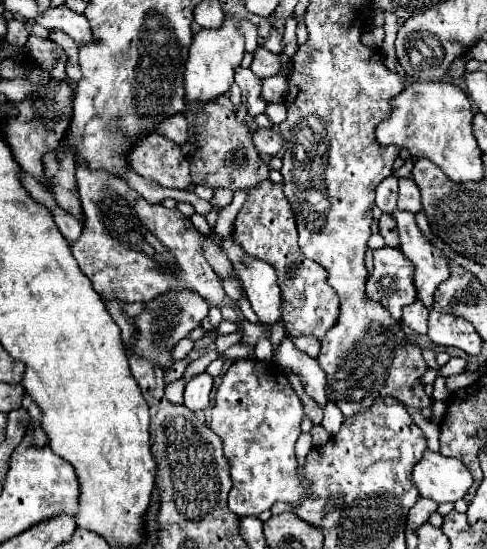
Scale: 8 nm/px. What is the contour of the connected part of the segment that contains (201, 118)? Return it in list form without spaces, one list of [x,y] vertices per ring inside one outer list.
[[[209,101],[205,109],[187,109],[185,119],[189,121],[189,145],[191,151],[187,161],[191,165],[191,177],[195,185],[209,187],[229,187],[251,189],[259,181],[269,177],[269,165],[263,163],[257,149],[251,143],[249,127],[235,119],[235,113],[227,107],[221,107],[215,101]]]

